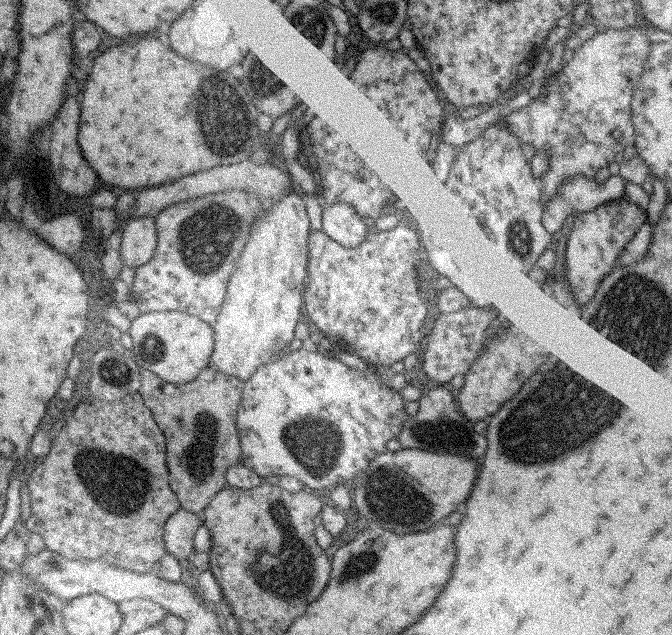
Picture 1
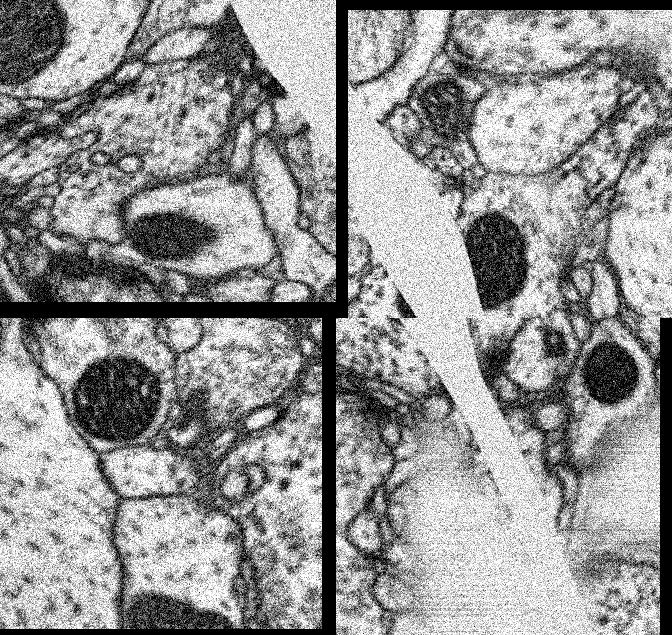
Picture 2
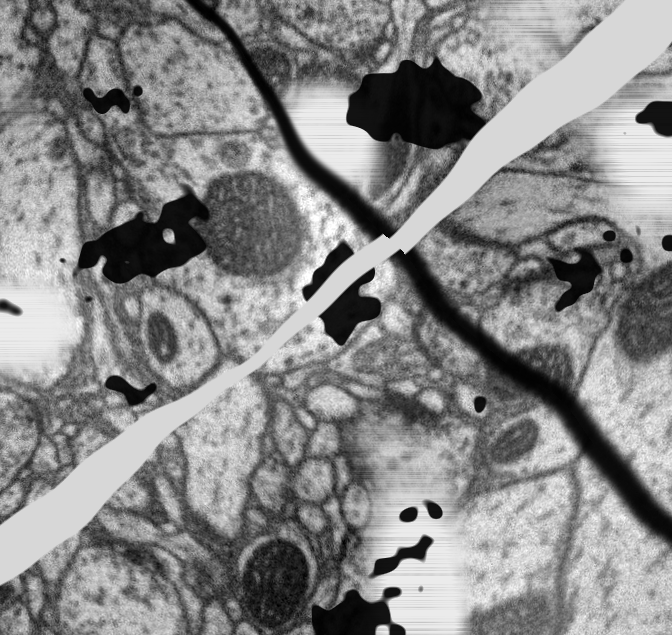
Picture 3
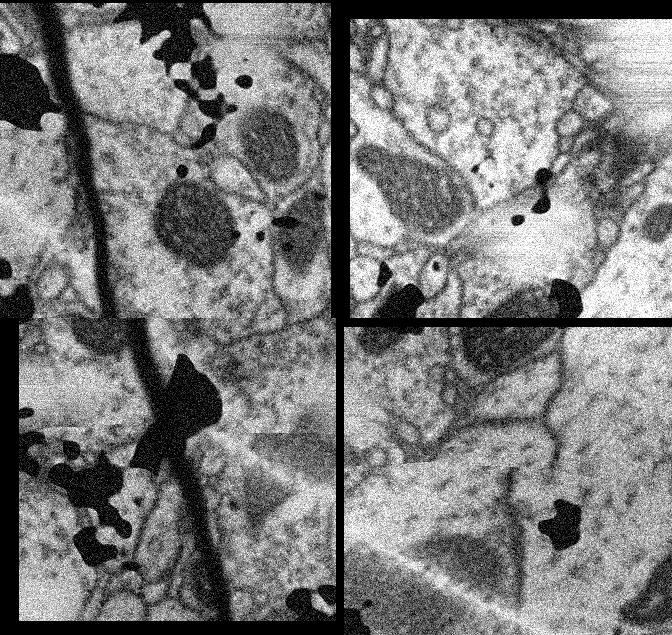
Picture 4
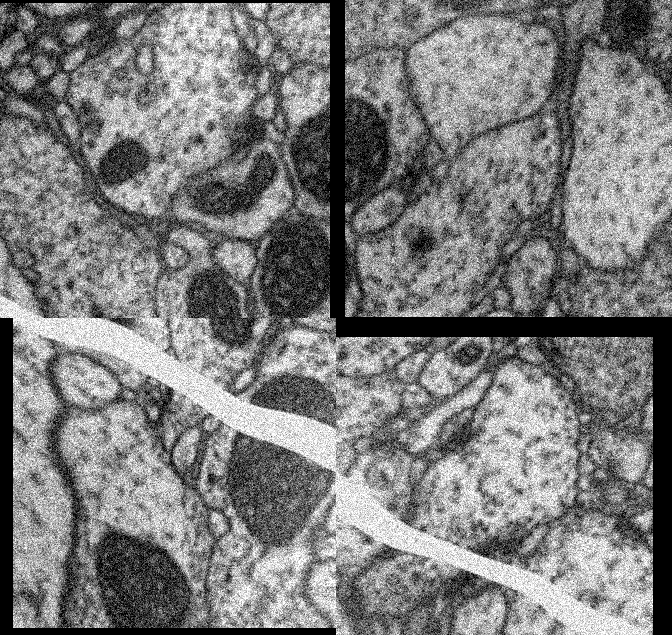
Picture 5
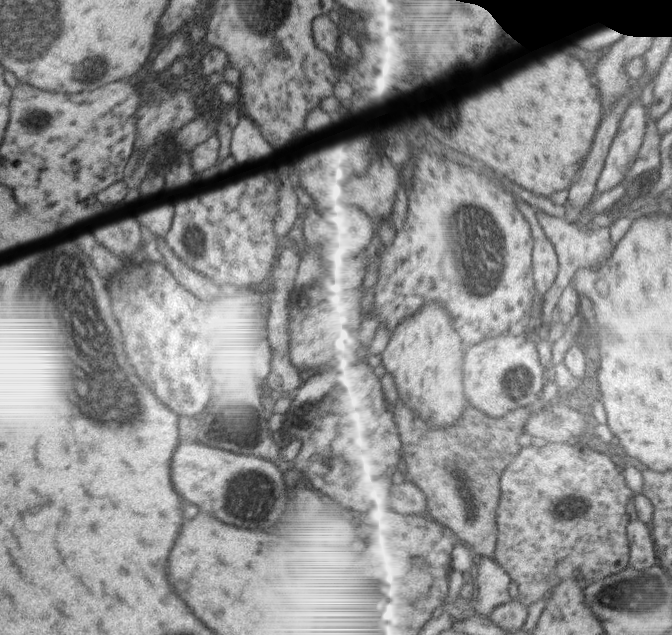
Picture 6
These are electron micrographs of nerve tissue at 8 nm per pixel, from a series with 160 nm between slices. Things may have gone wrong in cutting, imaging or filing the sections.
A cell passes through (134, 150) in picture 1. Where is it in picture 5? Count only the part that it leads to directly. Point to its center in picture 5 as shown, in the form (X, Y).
(487, 68)

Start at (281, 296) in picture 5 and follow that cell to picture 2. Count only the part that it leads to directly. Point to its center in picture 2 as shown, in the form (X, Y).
(307, 261)

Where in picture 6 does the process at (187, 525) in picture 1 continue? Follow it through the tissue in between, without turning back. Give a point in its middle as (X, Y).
(492, 582)

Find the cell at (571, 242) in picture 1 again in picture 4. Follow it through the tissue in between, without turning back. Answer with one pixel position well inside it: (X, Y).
(480, 65)

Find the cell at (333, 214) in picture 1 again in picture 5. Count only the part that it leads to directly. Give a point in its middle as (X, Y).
(238, 258)

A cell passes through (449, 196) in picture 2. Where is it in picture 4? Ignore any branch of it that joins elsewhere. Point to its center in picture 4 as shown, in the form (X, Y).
(228, 174)

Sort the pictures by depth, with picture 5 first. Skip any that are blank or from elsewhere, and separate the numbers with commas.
5, 4, 2, 3, 6, 1

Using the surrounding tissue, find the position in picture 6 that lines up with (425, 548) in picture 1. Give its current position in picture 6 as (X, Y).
(225, 553)

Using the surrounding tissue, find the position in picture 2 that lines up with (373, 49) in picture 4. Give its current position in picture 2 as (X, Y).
(246, 99)

